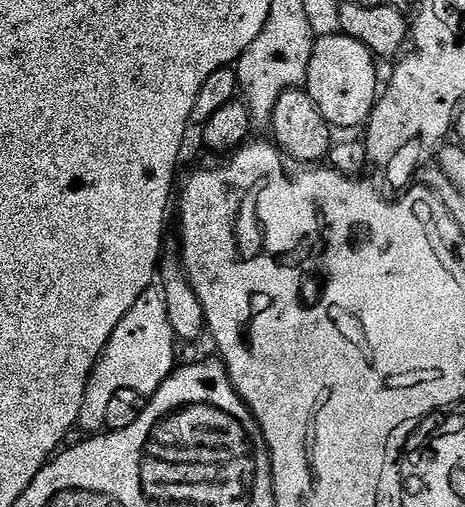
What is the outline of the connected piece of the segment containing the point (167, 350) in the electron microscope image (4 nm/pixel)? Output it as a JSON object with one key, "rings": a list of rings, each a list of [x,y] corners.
{"rings":[[[157,288],[145,290],[143,296],[135,300],[131,312],[119,320],[119,328],[111,332],[111,340],[107,340],[87,380],[87,392],[83,396],[83,408],[79,408],[77,426],[86,435],[96,435],[105,425],[107,403],[111,401],[111,396],[115,396],[115,392],[123,392],[123,388],[131,388],[146,396],[155,393],[175,369],[178,361],[176,345],[171,320],[167,320],[164,293]]]}

